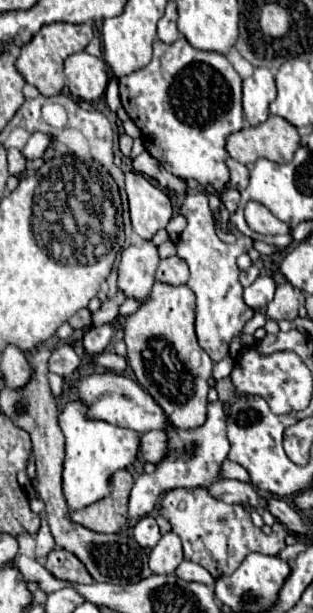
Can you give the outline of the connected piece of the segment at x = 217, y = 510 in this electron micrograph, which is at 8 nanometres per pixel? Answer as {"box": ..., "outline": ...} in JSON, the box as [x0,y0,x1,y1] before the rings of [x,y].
{"box":[159,489,285,579],"outline":[[[173,489],[161,501],[159,513],[169,519],[173,533],[181,537],[185,559],[205,567],[213,579],[231,575],[241,565],[243,557],[253,551],[277,555],[281,549],[285,549],[285,525],[275,523],[273,533],[265,535],[251,523],[249,513],[241,505],[227,505],[213,499],[207,489]]]}

